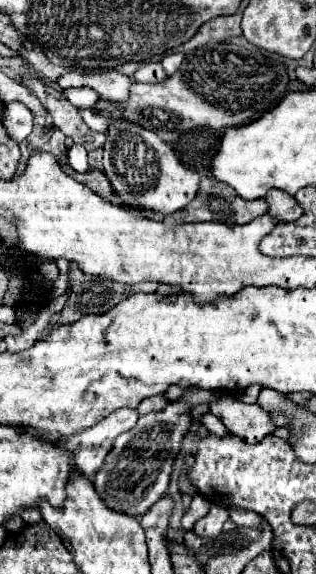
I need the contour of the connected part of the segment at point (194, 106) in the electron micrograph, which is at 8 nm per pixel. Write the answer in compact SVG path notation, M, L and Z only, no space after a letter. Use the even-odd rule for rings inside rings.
M209 44L191 50L181 68L165 82L133 82L129 100L119 114L121 118L129 118L133 124L141 124L141 128L157 132L161 140L173 142L171 146L181 162L201 176L207 176L209 162L213 160L221 142L219 130L253 122L265 112L273 110L285 96L287 82L289 76L285 64L275 60L265 50L247 50L235 44ZM179 134L181 140L177 140Z

